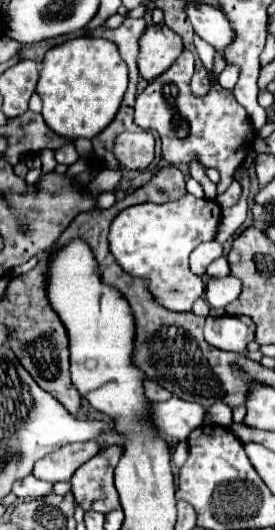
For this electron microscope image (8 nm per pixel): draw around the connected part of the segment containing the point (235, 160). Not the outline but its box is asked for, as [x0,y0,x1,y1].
[135,50,255,196]

